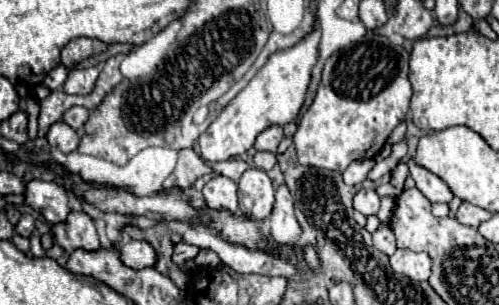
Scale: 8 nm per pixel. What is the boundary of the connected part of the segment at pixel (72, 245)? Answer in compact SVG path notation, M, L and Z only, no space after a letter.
M71 211L69 217L61 225L53 225L51 231L53 231L57 243L67 253L71 253L79 247L87 249L87 251L95 251L101 247L95 225L85 211Z

